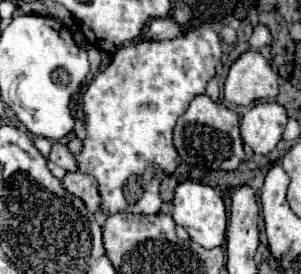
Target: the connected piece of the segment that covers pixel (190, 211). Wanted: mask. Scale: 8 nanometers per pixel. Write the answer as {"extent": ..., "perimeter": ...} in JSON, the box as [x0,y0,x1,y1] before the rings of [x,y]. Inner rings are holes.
{"extent":[173,181,227,249],"perimeter":[[[185,181],[177,187],[175,191],[175,199],[173,199],[175,211],[173,211],[173,219],[177,225],[185,227],[187,233],[191,235],[191,239],[195,243],[199,243],[205,249],[213,249],[213,247],[221,247],[225,243],[225,223],[227,223],[227,211],[223,205],[223,199],[217,195],[215,189],[201,185],[201,183],[193,183],[193,181]]]}

